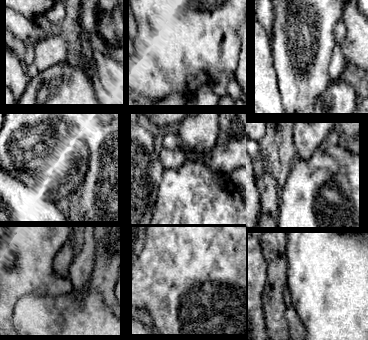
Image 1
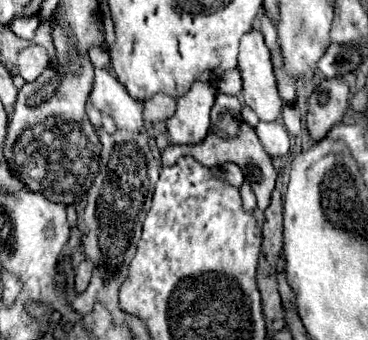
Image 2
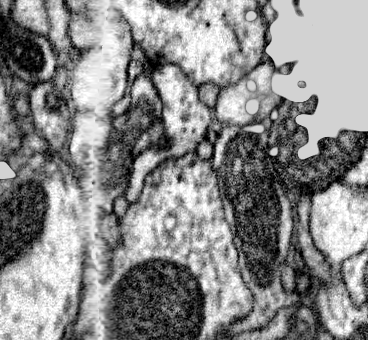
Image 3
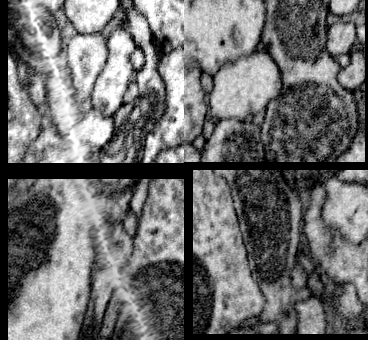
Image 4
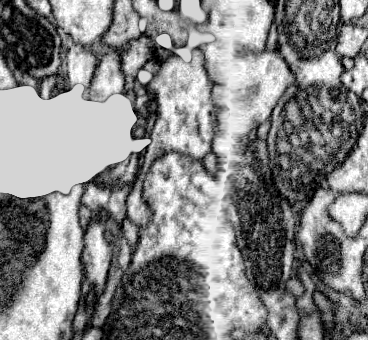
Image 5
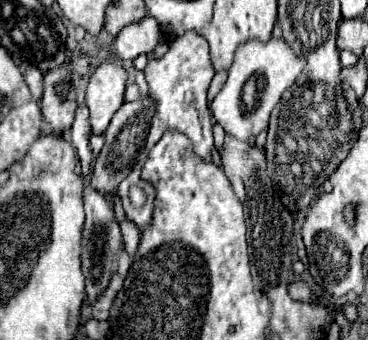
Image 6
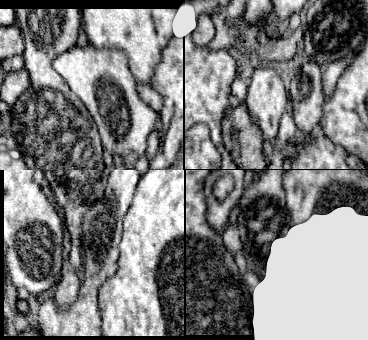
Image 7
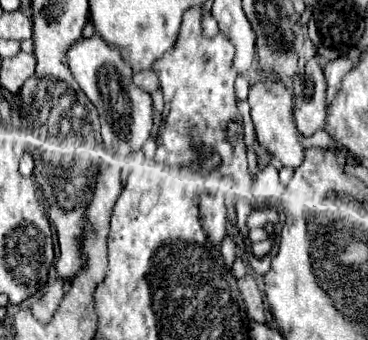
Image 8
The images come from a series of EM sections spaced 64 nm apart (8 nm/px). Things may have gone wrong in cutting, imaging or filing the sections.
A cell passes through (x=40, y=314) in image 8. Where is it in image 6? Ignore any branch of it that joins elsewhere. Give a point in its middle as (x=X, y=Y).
(x=299, y=291)

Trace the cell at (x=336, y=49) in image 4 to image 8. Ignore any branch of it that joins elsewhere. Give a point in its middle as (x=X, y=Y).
(x=17, y=27)

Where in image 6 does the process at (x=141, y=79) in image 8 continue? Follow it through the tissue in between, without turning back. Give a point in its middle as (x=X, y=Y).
(x=216, y=85)

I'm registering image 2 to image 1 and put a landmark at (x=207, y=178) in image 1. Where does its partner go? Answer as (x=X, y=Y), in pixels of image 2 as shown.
(x=204, y=173)

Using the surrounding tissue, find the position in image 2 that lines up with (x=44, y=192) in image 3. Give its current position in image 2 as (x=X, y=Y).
(x=320, y=181)

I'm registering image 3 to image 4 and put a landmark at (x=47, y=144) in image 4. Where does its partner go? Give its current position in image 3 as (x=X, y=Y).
(x=37, y=152)

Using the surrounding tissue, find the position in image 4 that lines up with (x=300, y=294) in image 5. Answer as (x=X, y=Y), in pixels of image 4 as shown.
(x=307, y=287)

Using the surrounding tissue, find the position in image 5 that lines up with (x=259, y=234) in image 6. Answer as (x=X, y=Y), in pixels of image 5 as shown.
(x=256, y=233)

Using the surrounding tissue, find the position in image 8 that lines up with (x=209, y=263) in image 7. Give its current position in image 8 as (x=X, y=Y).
(x=206, y=270)

